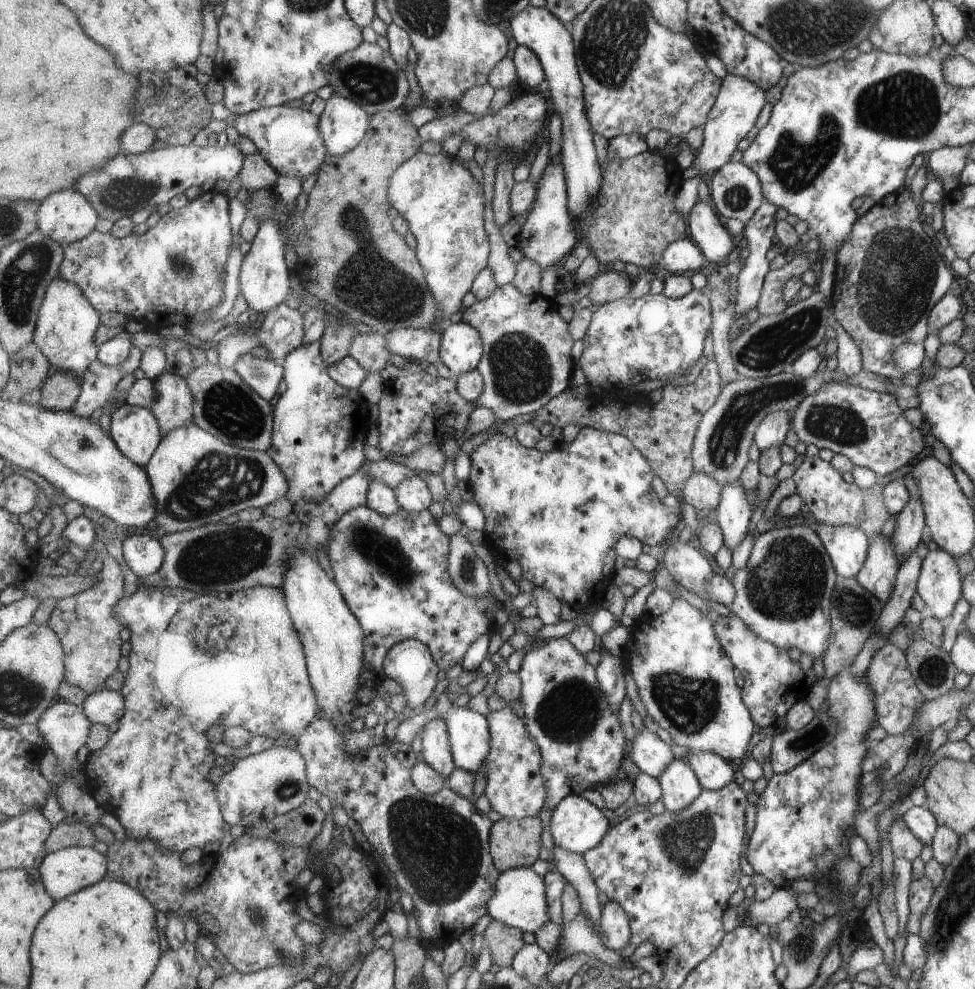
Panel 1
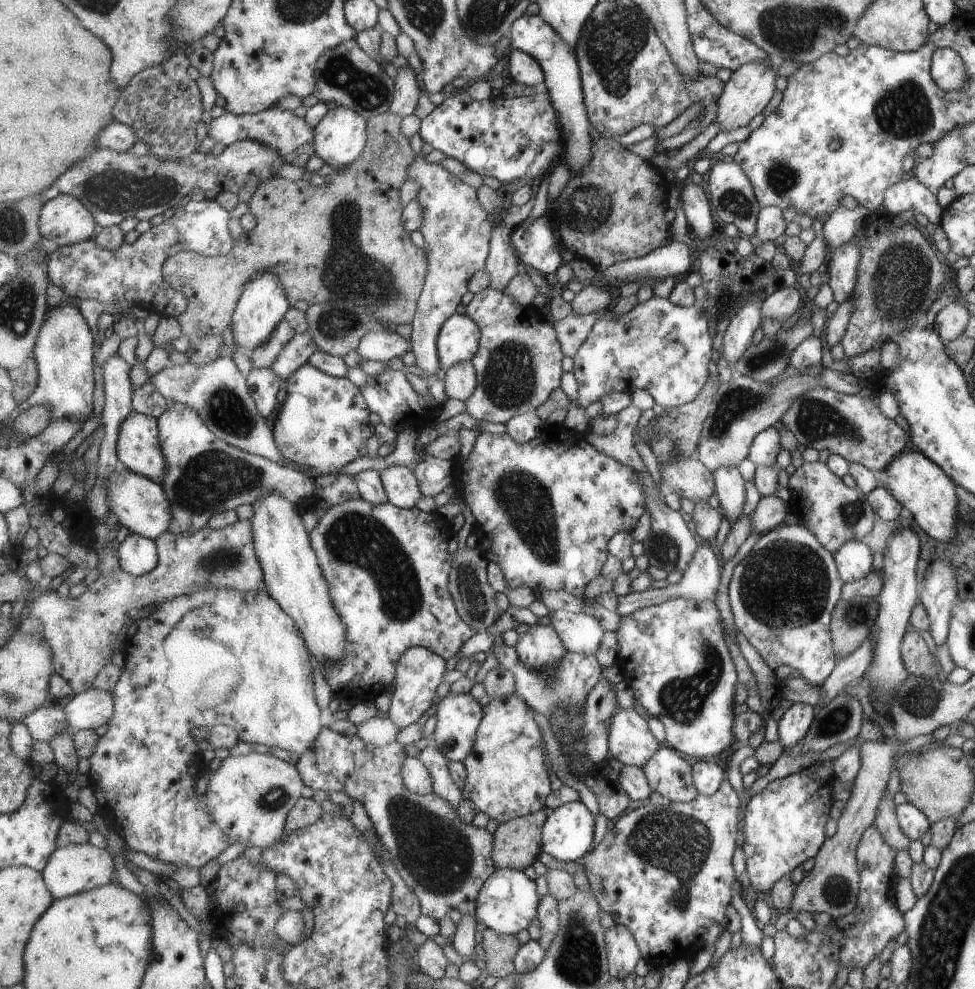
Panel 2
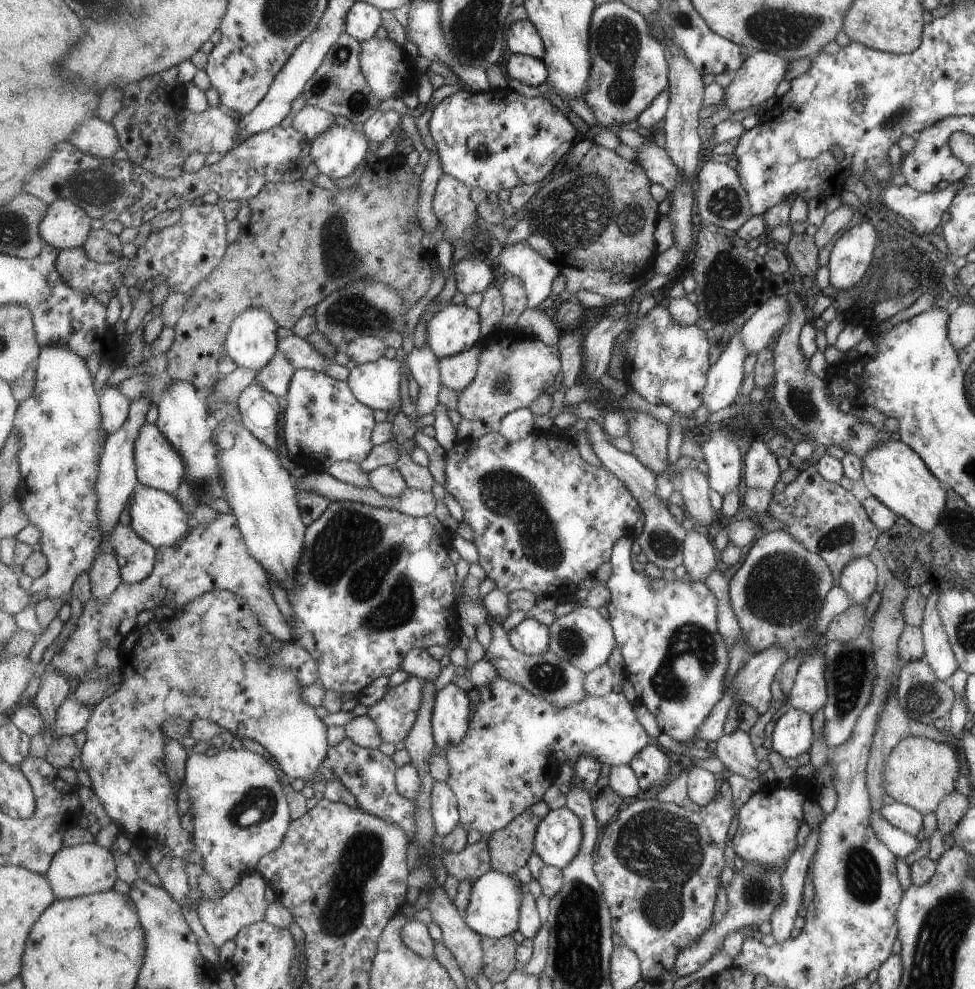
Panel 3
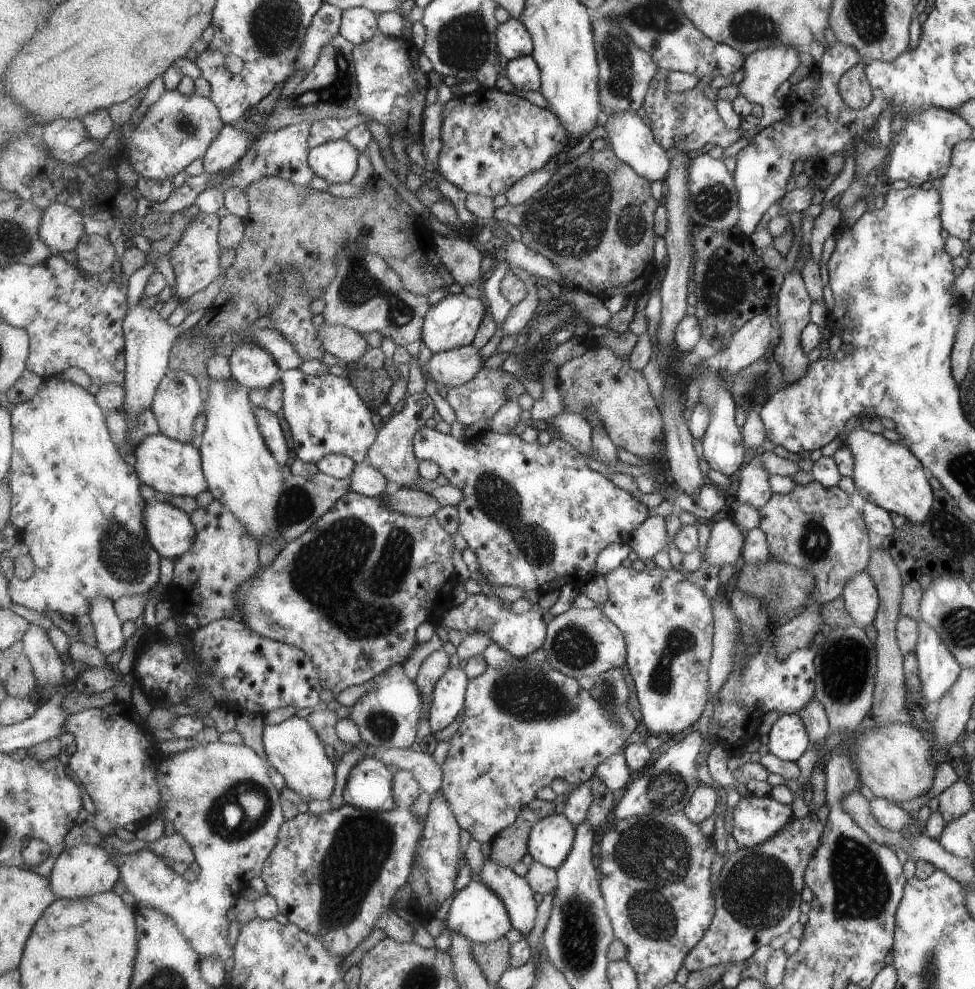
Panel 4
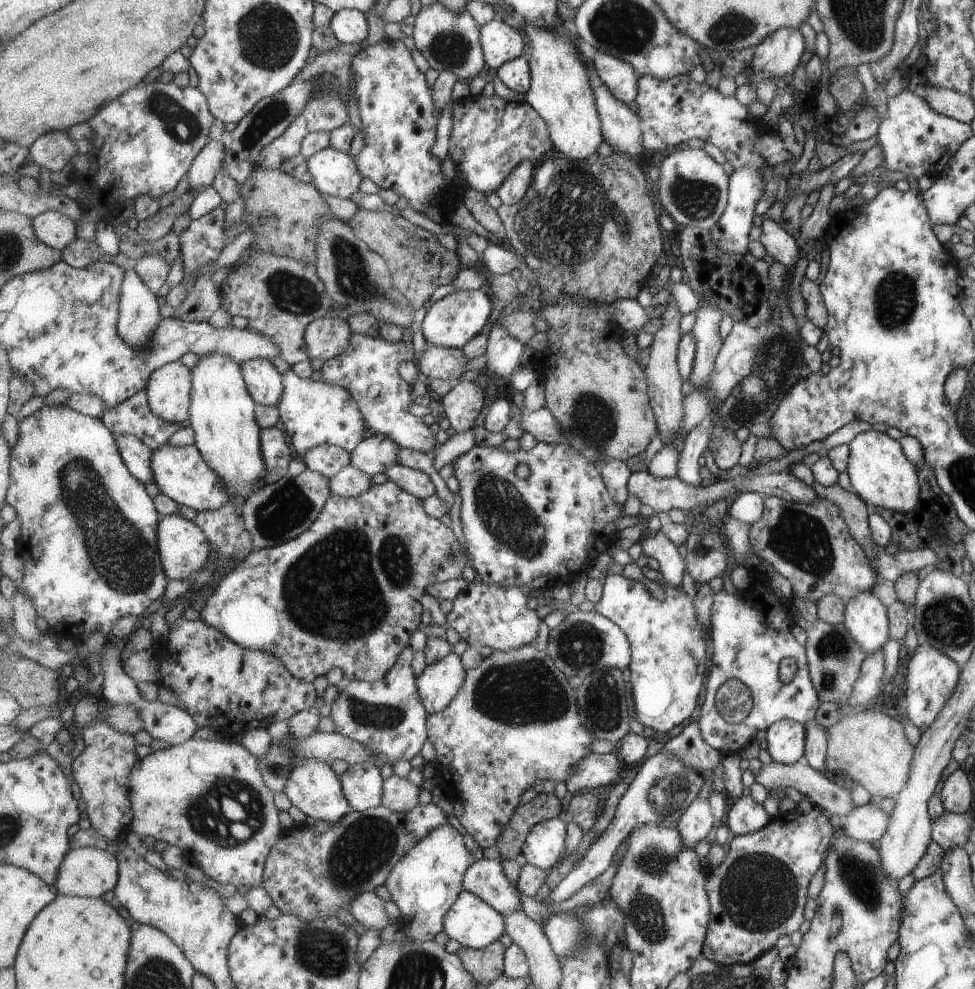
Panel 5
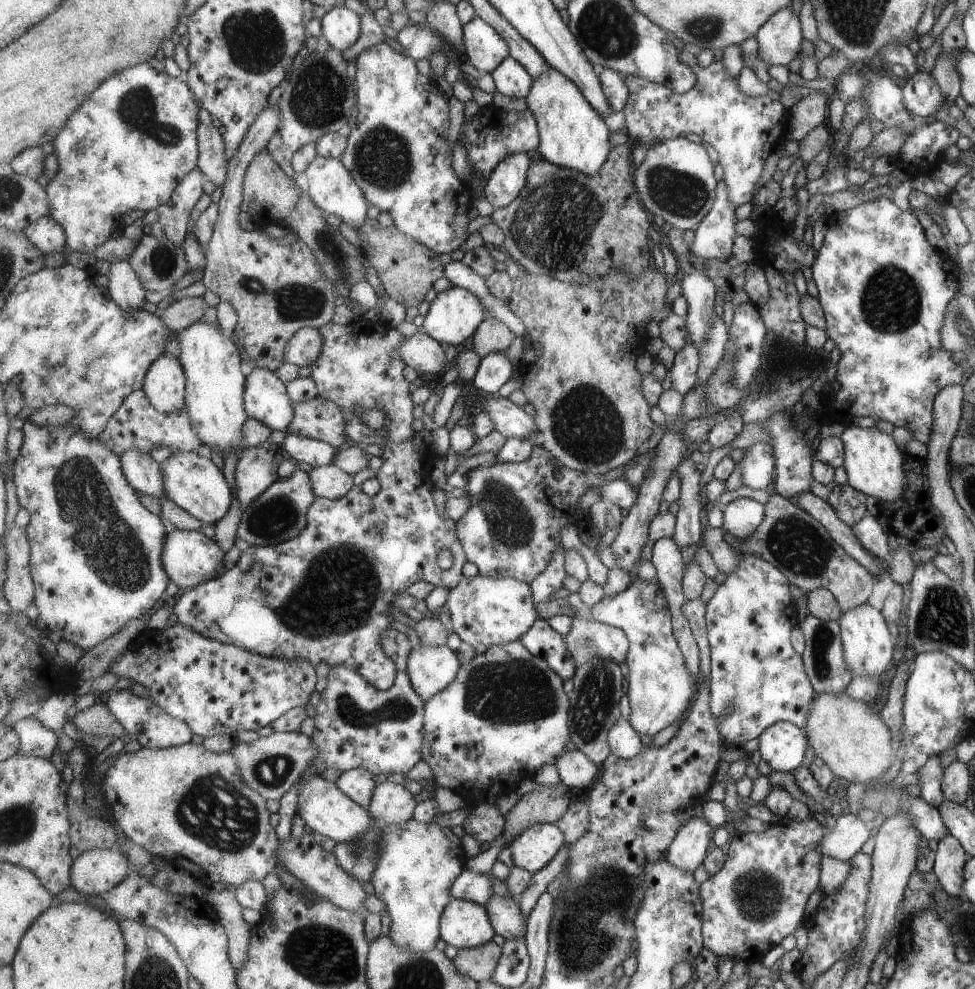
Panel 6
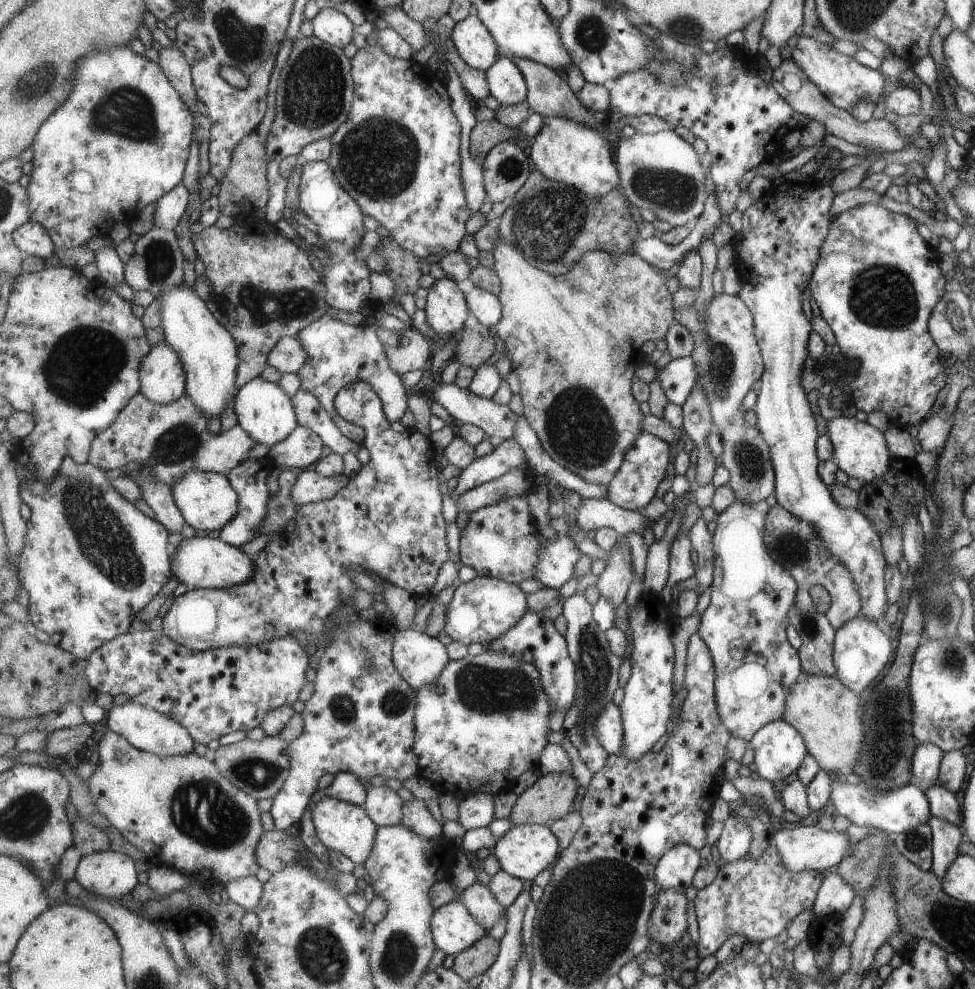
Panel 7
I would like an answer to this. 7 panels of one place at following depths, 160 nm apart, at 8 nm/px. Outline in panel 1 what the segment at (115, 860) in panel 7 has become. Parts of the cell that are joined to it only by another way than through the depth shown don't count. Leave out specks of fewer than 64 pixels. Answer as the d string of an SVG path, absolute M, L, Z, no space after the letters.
M68 847L47 854L41 868L39 869L47 892L51 894L55 902L59 902L88 888L97 882L101 882L109 872L107 854L101 854L92 847Z

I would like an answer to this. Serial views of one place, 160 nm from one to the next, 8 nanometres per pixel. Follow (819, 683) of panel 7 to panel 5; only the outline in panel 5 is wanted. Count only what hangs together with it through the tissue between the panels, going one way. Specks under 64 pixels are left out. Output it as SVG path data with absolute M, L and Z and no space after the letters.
M868 708L852 716L841 715L838 722L824 729L828 740L824 766L826 770L831 773L846 772L855 784L861 785L875 800L886 796L895 798L906 786L914 747L907 742L903 726L896 719Z

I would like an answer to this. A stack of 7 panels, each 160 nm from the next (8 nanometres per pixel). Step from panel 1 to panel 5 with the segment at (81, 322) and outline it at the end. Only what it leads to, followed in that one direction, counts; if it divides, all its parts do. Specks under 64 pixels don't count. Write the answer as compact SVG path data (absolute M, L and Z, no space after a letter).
M59 403L58 405L43 405L40 409L32 413L30 416L25 417L19 423L20 431L19 431L19 440L17 444L12 448L12 475L11 475L11 486L8 490L8 495L6 498L6 504L11 505L16 513L16 519L20 518L23 526L23 536L27 537L29 542L27 542L27 548L29 550L25 550L25 566L26 566L26 573L23 580L20 580L22 583L20 586L22 587L22 592L29 595L36 604L38 616L42 616L47 620L49 624L49 629L53 630L55 634L63 638L73 639L75 642L78 642L79 638L83 638L87 630L99 630L105 638L105 642L115 640L115 636L117 635L117 622L118 620L125 615L135 615L136 617L140 614L143 614L155 600L159 600L165 594L165 590L167 590L167 582L169 578L167 576L166 570L162 563L162 554L160 553L160 548L158 545L158 526L160 520L163 516L161 516L158 508L156 507L154 498L149 496L149 492L147 492L147 488L145 488L145 483L140 481L131 471L130 468L127 466L124 458L122 457L122 452L118 447L118 440L114 435L114 432L104 423L102 417L94 417L91 415L86 415L82 412L77 412L75 409L72 409L69 405L65 403Z

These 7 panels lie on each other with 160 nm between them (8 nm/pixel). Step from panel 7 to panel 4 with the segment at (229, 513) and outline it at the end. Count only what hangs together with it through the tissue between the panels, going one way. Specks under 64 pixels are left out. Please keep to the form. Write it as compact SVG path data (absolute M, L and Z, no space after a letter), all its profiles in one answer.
M159 433L143 437L136 448L135 455L137 462L135 464L139 478L143 484L152 487L157 493L163 493L173 496L195 497L201 492L209 490L207 479L204 473L202 454L197 444L184 443L168 437L166 434Z

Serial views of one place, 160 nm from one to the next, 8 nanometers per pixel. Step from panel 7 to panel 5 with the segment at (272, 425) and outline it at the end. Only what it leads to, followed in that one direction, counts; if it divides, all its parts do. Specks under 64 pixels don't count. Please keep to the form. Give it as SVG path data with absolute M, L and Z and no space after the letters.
M264 358L249 359L242 363L246 383L258 405L278 407L284 393L282 372Z

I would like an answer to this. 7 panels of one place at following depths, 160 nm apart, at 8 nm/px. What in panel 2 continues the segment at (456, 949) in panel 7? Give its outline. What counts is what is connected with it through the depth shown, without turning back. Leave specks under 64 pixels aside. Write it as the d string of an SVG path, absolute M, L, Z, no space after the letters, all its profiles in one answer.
M497 869L480 892L475 917L501 934L515 935L530 927L538 916L540 904L535 879L531 880L524 871L517 869Z

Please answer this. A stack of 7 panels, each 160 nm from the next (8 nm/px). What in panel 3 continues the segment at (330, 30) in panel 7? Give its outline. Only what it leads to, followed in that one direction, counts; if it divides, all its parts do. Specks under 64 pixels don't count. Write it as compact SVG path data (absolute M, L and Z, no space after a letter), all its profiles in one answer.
M357 1L349 11L345 30L360 41L375 37L381 28L381 9L368 2Z

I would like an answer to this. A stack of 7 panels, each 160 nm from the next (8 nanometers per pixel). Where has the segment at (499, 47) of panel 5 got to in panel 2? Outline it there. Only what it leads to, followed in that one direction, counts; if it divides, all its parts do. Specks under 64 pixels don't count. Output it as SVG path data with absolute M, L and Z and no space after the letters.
M525 13L512 26L511 45L513 49L528 52L534 56L546 72L547 92L554 101L554 107L560 116L562 132L565 138L565 152L560 162L572 167L572 174L583 171L594 158L594 142L591 138L590 116L587 116L585 96L583 96L582 72L576 50L541 15Z

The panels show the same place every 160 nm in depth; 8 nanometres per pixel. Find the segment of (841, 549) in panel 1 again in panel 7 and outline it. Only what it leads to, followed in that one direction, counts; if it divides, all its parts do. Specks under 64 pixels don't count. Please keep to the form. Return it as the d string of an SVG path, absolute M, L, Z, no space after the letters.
M859 614L834 632L832 649L832 663L835 669L833 677L854 693L861 692L885 668L893 652L891 640L877 628L877 624Z

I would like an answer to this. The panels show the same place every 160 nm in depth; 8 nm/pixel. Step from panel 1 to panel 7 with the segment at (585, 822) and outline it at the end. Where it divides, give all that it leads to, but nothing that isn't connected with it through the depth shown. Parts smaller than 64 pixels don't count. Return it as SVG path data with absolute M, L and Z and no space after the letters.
M547 825L512 826L512 829L508 830L507 834L497 841L494 850L501 870L507 871L514 877L523 879L527 884L533 878L537 878L543 870L553 868L562 853L557 835Z

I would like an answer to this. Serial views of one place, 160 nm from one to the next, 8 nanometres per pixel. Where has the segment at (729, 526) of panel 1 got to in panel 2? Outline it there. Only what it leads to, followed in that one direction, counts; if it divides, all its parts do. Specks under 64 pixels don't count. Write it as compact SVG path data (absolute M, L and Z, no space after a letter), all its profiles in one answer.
M717 467L713 472L714 494L718 496L719 509L730 526L741 517L745 500L744 481L737 467Z

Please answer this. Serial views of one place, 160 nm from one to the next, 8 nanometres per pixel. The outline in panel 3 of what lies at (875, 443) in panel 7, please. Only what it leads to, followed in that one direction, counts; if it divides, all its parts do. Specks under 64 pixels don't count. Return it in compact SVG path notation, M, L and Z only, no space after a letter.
M901 441L879 443L861 457L861 480L876 499L889 507L896 516L903 516L919 530L931 530L943 510L946 494L938 478L926 467L922 457Z

